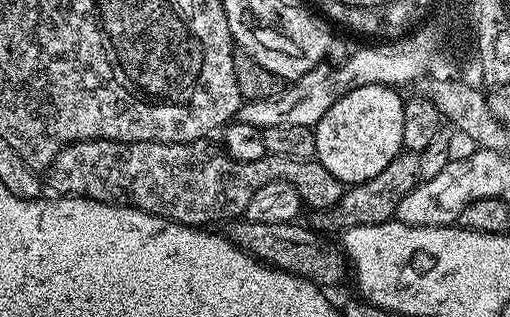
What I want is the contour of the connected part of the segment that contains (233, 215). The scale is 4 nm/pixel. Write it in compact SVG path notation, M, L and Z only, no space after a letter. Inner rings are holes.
M80 140L59 150L47 170L47 184L62 196L82 196L95 202L115 204L118 208L138 208L190 226L217 226L213 224L220 220L232 222L244 217L247 202L251 202L255 190L267 186L267 182L287 182L295 186L302 205L309 210L335 206L345 193L346 185L315 158L297 160L293 156L267 154L255 162L239 162L216 143L209 143L213 142L124 144L114 140Z

